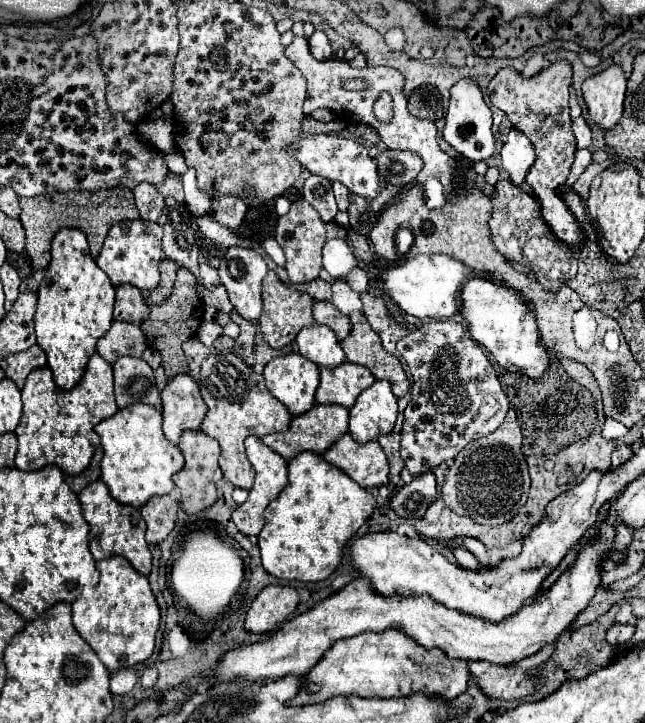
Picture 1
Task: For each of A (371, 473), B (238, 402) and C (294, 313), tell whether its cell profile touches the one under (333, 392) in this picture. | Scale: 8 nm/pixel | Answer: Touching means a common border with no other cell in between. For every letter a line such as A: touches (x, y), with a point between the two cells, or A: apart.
A: apart
B: apart
C: apart

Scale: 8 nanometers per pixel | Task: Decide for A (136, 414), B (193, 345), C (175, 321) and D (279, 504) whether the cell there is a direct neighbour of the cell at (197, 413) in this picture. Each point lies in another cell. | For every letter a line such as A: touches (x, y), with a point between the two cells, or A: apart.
A: touches (163, 430)
B: touches (192, 377)
C: touches (177, 375)
D: apart

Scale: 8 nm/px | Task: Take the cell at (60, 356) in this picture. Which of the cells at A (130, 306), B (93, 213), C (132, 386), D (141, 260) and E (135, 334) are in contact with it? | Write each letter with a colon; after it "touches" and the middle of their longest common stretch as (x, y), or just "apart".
A: touches (114, 303)
B: touches (74, 228)
C: apart
D: touches (104, 272)
E: touches (101, 336)

